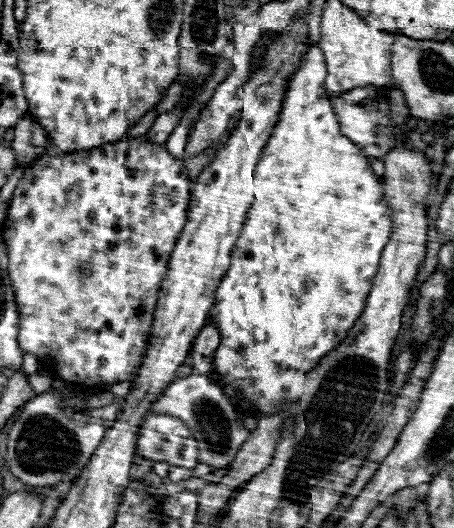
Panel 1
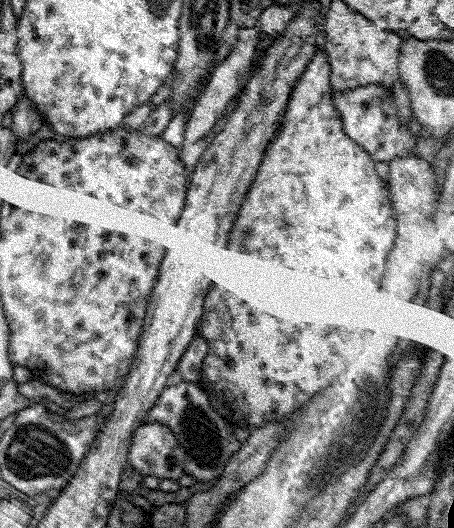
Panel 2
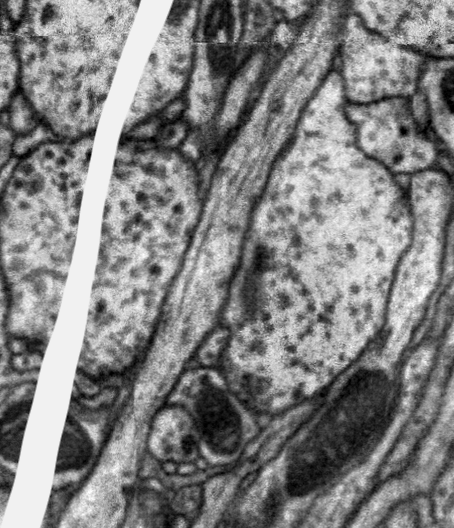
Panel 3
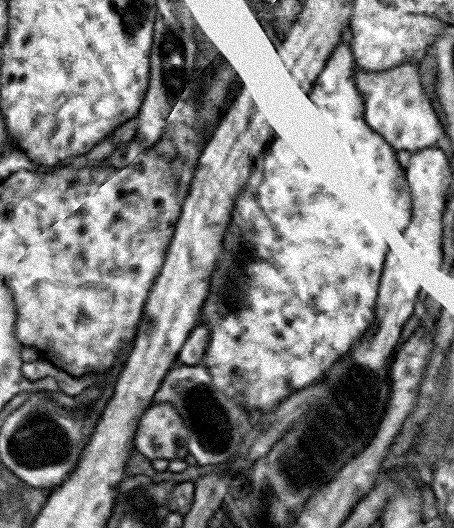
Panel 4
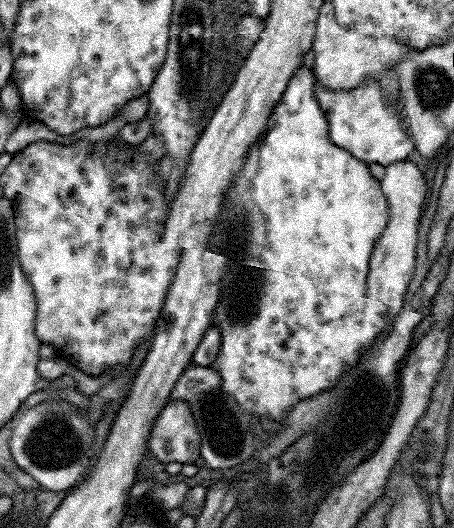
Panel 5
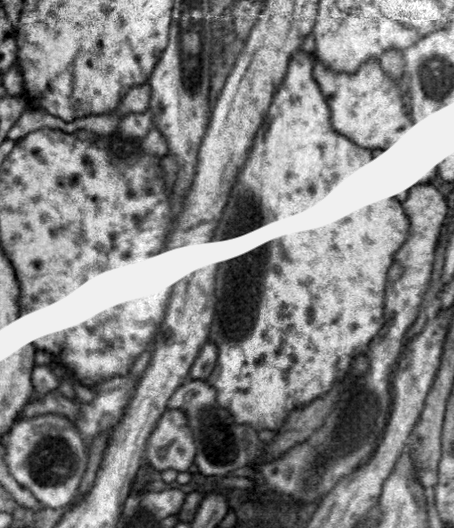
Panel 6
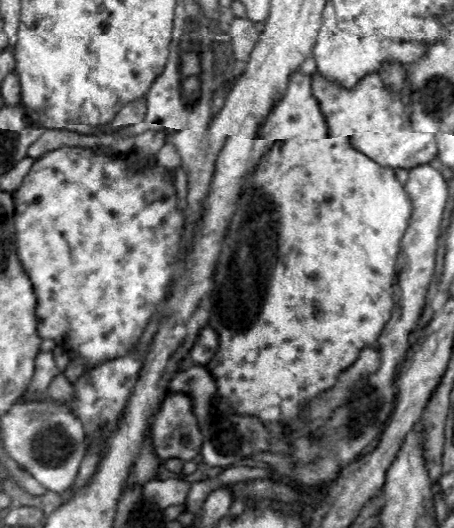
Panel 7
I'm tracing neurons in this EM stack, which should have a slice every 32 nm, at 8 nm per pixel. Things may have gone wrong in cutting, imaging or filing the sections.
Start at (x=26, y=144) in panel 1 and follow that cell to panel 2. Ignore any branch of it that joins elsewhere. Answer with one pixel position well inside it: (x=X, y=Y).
(x=27, y=122)

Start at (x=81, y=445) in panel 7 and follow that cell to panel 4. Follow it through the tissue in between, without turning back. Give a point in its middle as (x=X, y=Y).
(x=40, y=445)

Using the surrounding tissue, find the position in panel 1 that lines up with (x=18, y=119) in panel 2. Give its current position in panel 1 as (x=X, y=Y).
(x=20, y=132)

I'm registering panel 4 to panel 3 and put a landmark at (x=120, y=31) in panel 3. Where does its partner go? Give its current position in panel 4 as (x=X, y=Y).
(x=104, y=58)

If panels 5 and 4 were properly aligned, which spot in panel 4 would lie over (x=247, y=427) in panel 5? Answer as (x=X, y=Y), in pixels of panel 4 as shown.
(x=236, y=423)

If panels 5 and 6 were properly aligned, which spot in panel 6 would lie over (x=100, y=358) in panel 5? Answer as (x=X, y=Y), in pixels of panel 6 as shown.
(x=97, y=370)

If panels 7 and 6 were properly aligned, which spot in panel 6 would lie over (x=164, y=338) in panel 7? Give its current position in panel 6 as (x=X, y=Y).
(x=163, y=356)

